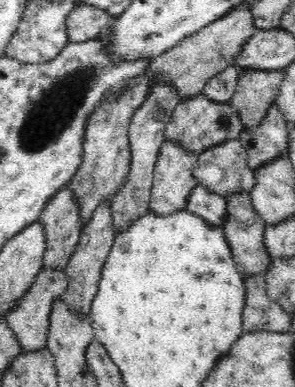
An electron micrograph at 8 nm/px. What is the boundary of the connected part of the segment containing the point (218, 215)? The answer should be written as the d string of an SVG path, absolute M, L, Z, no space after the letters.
M198 184L190 192L185 209L211 224L222 226L226 219L226 198Z

